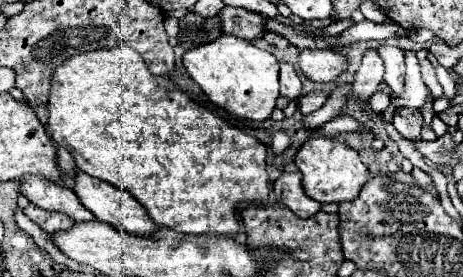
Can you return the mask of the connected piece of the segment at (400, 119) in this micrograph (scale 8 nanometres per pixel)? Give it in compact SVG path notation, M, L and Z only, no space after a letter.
M400 108L394 112L394 128L406 138L406 140L420 140L420 130L422 130L422 114L418 110L408 110Z

